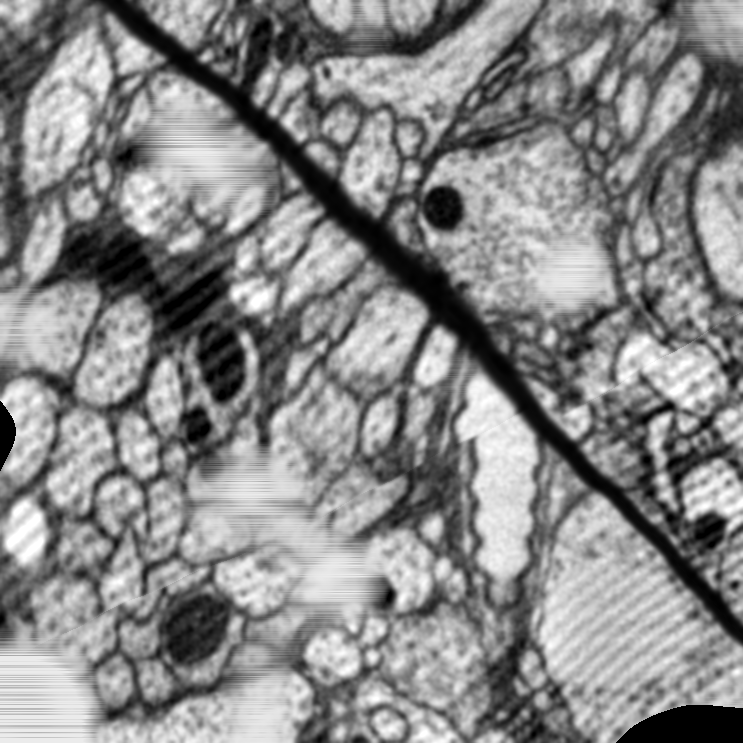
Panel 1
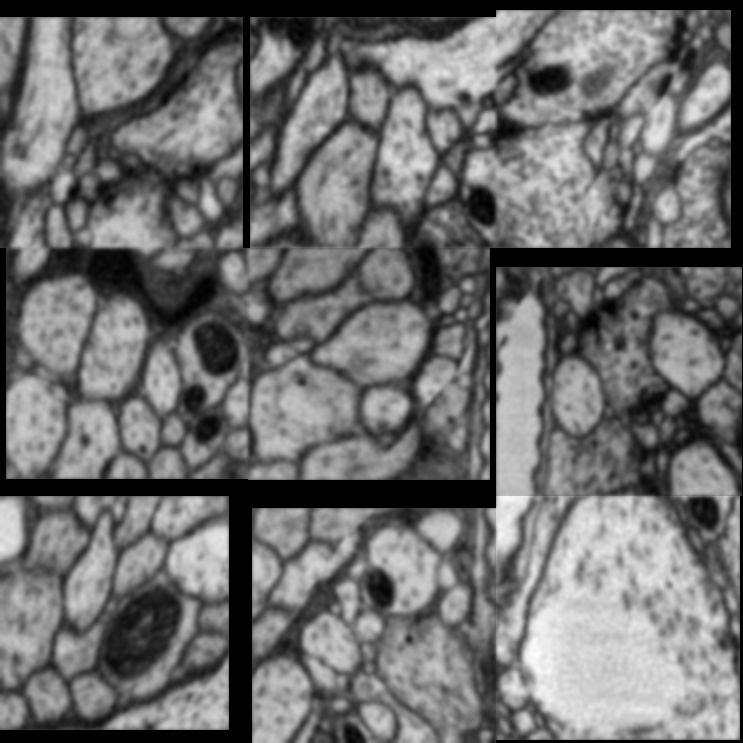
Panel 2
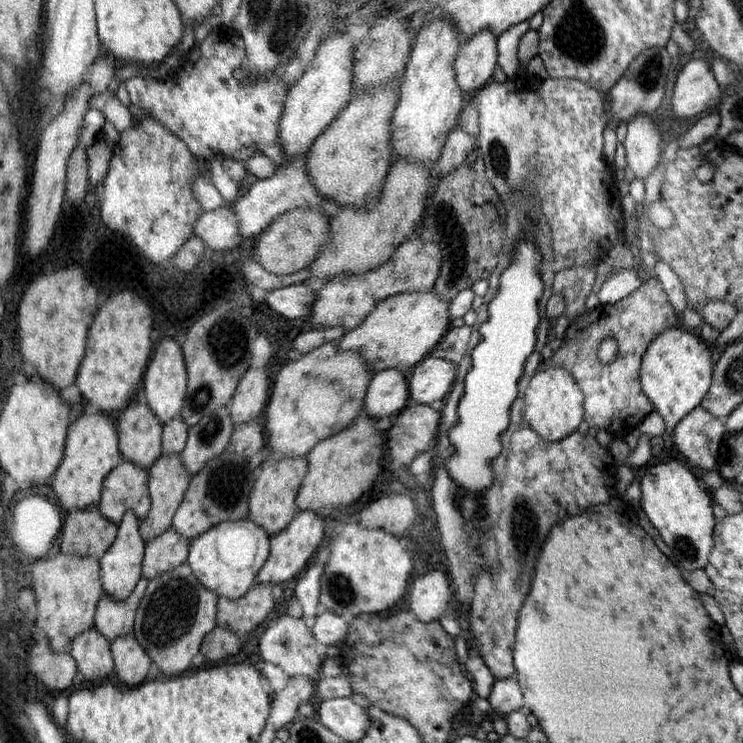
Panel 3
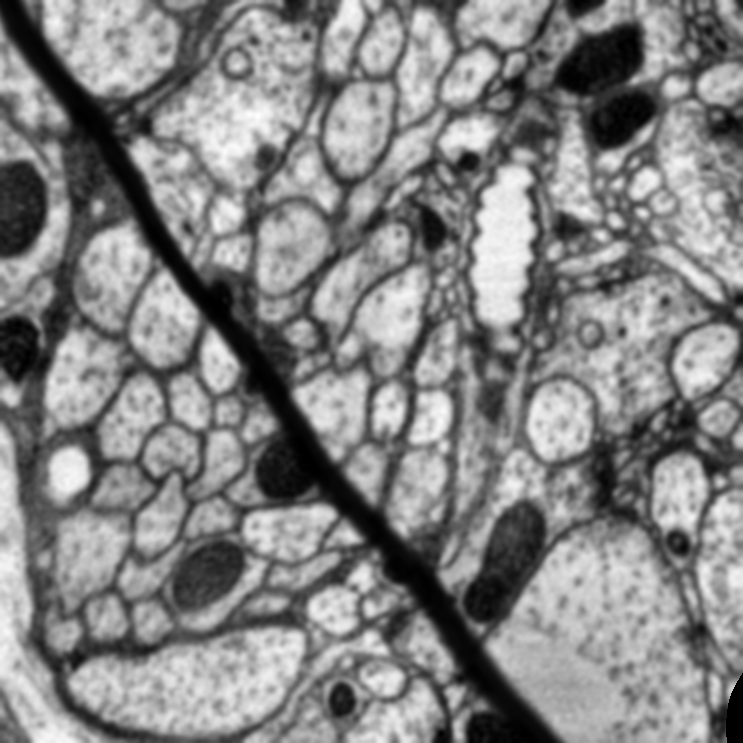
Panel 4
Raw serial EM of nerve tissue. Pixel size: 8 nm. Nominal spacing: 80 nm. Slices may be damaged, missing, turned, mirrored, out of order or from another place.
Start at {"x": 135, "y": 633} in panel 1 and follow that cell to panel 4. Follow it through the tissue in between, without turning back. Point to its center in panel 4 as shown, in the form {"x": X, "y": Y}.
{"x": 139, "y": 581}

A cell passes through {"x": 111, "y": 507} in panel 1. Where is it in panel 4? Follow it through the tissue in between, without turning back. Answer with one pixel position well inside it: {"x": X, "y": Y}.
{"x": 177, "y": 448}

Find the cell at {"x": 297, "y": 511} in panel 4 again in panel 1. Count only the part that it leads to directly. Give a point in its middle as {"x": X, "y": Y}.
{"x": 257, "y": 582}

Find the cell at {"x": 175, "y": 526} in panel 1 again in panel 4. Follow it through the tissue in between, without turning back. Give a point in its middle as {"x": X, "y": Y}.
{"x": 225, "y": 452}

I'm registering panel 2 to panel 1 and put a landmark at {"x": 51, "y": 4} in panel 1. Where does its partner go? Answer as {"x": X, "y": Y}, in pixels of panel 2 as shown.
{"x": 9, "y": 50}

